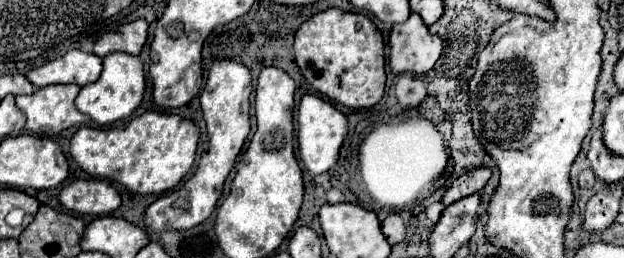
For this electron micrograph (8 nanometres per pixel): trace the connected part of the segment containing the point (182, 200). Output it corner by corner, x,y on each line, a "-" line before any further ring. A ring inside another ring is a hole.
218,60
208,72
206,86
200,94
200,106
208,130
208,150
202,154
200,164
190,180
184,182
178,190
160,196
146,208
144,222
152,230
188,230
202,224
216,208
216,202
222,196
224,182
240,154
246,136
250,134
250,70
244,64
232,60

